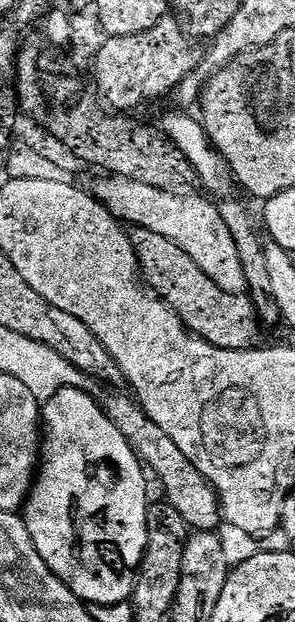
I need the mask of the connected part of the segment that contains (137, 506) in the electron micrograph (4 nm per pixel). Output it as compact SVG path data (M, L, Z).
M60 389L51 400L44 402L43 444L39 450L39 472L33 482L33 488L29 490L29 498L25 501L23 520L33 540L33 546L39 551L47 567L80 601L89 605L119 605L132 598L133 585L137 582L137 570L141 568L141 560L147 547L147 511L151 504L151 496L149 497L149 489L145 486L147 473L140 457L129 446L129 440L122 435L119 427L111 423L104 408L95 398L93 393L85 393L82 389Z

